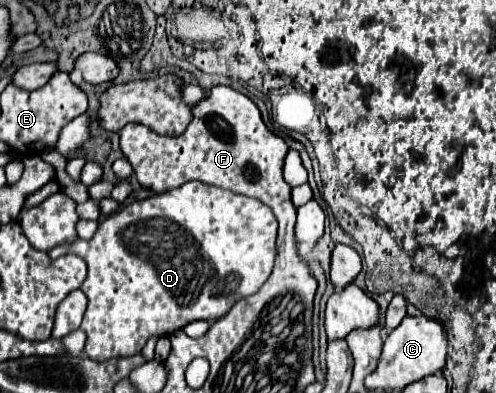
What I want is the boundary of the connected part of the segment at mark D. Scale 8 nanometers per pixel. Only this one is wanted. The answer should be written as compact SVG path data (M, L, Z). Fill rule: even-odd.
M189 181L173 191L135 201L103 219L91 239L73 241L71 249L53 249L85 257L89 273L81 291L89 299L81 329L87 333L85 355L95 361L141 353L151 335L171 335L191 321L215 321L239 299L253 295L271 275L275 261L277 219L257 199Z

